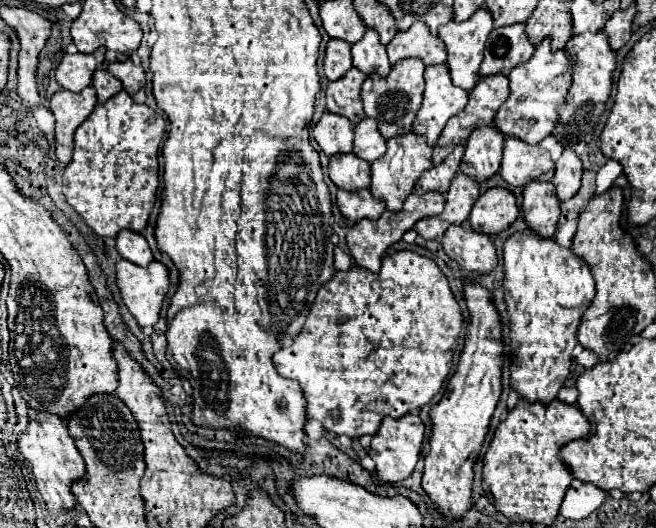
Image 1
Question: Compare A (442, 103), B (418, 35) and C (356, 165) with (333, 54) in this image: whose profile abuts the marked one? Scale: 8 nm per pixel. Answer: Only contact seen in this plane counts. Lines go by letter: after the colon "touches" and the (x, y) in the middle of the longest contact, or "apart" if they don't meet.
A: apart
B: apart
C: apart

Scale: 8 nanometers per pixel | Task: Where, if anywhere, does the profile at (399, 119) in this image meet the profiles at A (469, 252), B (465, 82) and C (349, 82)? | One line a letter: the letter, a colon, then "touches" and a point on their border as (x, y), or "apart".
A: apart
B: apart
C: touches (361, 97)

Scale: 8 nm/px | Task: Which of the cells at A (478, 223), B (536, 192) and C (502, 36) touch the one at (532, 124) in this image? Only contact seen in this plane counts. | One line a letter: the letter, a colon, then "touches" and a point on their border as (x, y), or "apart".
A: apart
B: apart
C: touches (522, 62)

